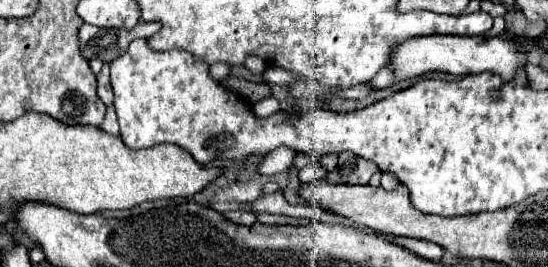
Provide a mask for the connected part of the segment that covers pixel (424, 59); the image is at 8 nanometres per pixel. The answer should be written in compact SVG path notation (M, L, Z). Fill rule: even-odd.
M437 34L411 37L401 41L401 45L393 47L393 53L389 55L389 63L387 63L387 67L393 71L395 83L433 71L445 71L453 75L473 75L473 73L493 71L501 75L503 81L511 81L521 65L525 65L525 53L511 39L485 37L485 35L460 37Z

